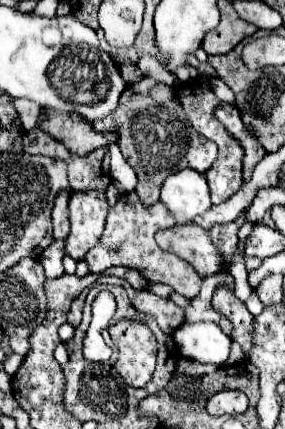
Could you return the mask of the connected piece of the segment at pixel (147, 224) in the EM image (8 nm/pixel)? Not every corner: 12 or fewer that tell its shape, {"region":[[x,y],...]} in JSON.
{"region":[[134,193],[108,211],[86,253],[90,271],[140,271],[188,299],[198,273],[154,241],[174,225],[164,203],[142,207]]}

